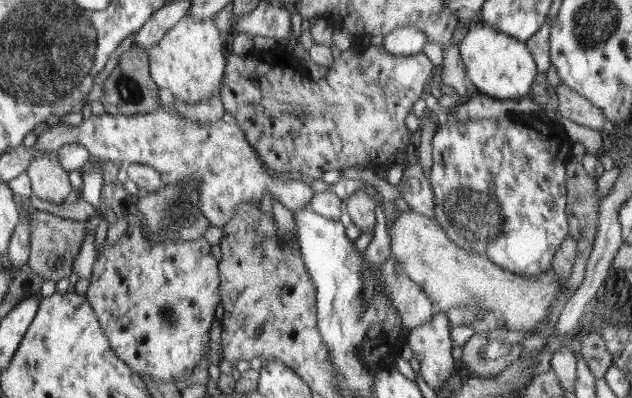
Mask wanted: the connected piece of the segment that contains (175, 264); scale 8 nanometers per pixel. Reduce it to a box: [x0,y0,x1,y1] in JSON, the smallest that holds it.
[86,221,220,381]

